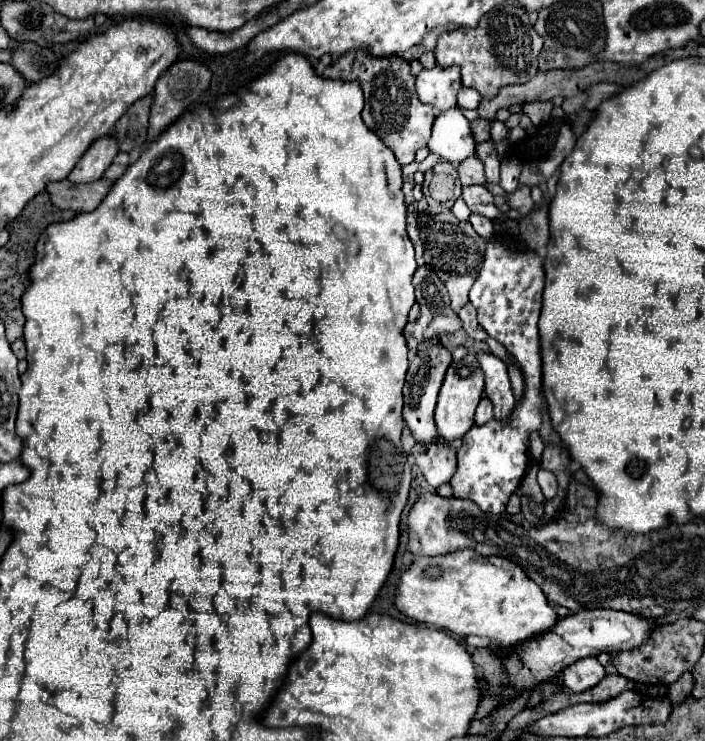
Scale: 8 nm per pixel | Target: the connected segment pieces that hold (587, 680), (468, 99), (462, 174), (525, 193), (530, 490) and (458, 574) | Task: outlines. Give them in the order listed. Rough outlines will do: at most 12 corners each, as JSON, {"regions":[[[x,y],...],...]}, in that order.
{"regions":[[[597,657],[563,671],[563,685],[575,693],[591,689],[607,675]],[[463,87],[457,95],[459,107],[477,109],[481,95]],[[477,157],[461,161],[459,181],[463,185],[487,183]],[[521,185],[509,195],[509,205],[519,209],[523,217],[533,205],[531,189]],[[535,465],[527,471],[523,485],[517,489],[535,501],[545,501],[537,485]],[[503,557],[415,559],[395,607],[427,627],[521,645],[559,619]]]}

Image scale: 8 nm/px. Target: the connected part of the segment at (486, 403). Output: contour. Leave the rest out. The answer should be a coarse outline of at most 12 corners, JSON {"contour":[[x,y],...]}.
{"contour":[[483,397],[475,413],[475,425],[493,419],[493,403]]}

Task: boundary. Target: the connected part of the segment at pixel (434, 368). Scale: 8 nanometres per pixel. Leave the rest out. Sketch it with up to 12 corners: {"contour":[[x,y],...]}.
{"contour":[[437,345],[409,365],[403,421],[439,441],[433,411],[451,353]]}

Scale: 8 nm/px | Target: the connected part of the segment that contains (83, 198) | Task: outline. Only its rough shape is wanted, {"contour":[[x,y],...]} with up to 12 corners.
{"contour":[[69,179],[49,183],[51,201],[77,213],[95,211],[111,189],[99,179],[71,185]]}

